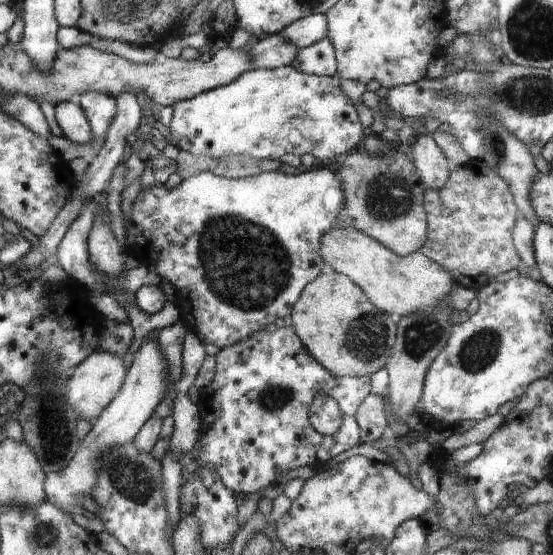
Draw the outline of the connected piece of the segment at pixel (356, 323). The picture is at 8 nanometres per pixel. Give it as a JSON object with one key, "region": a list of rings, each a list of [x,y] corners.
{"region":[[[336,271],[321,272],[306,285],[294,303],[292,324],[313,357],[337,377],[371,377],[385,366],[396,346],[396,318],[379,309],[349,276]]]}

